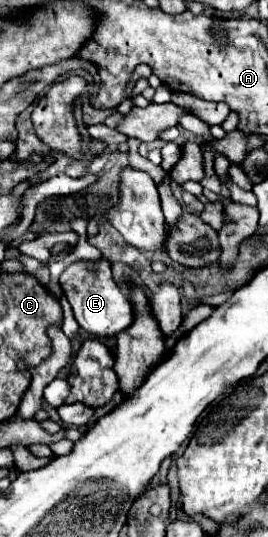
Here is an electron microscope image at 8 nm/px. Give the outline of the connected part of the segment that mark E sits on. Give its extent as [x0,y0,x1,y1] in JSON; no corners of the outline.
[60,259,134,337]

